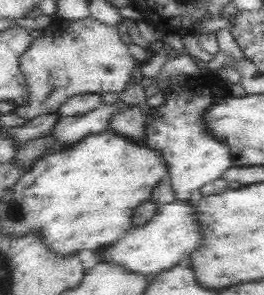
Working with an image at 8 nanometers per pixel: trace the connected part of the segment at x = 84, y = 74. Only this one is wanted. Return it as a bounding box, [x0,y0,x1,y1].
[16,16,141,121]

